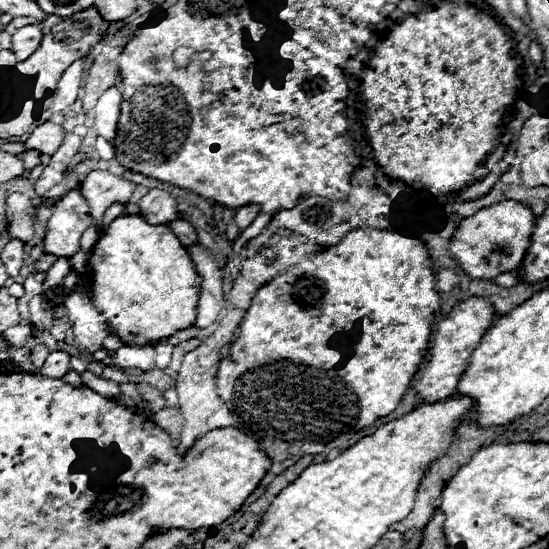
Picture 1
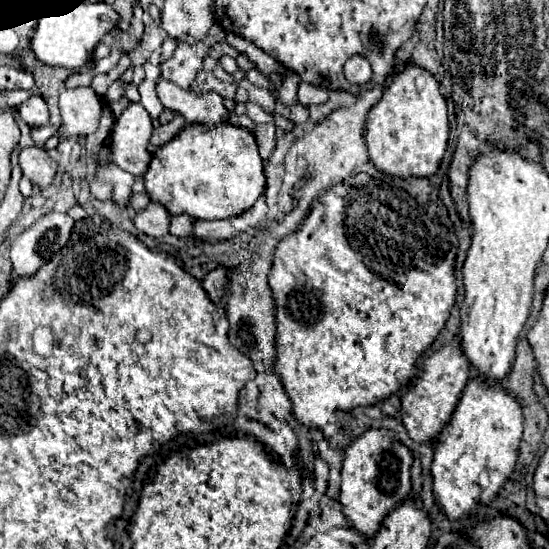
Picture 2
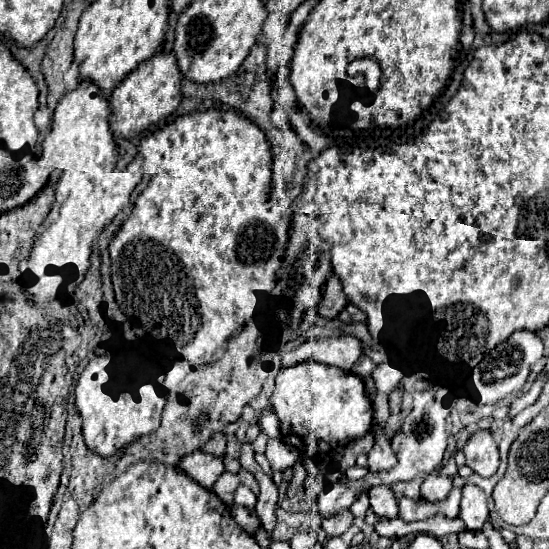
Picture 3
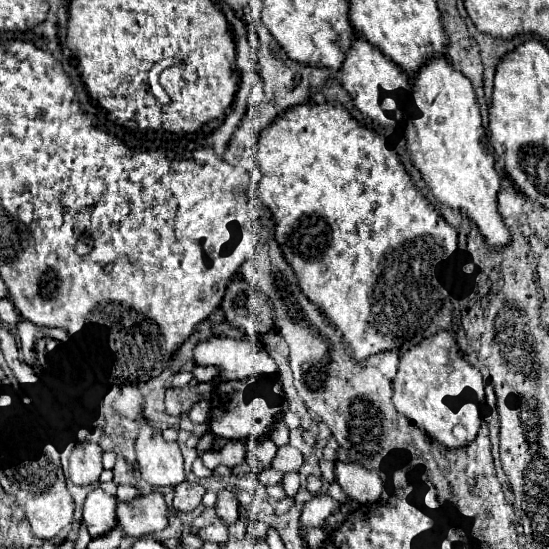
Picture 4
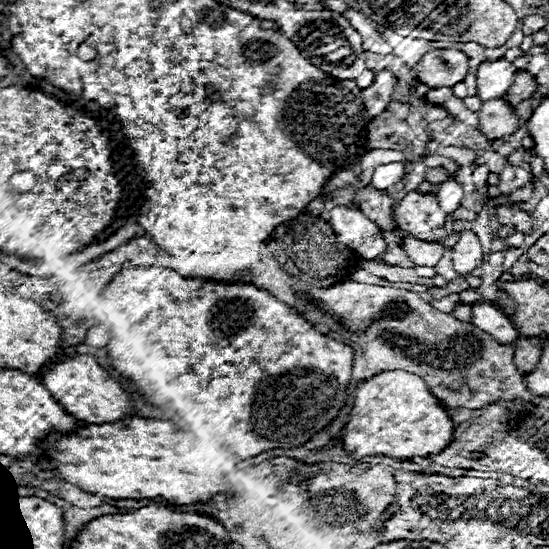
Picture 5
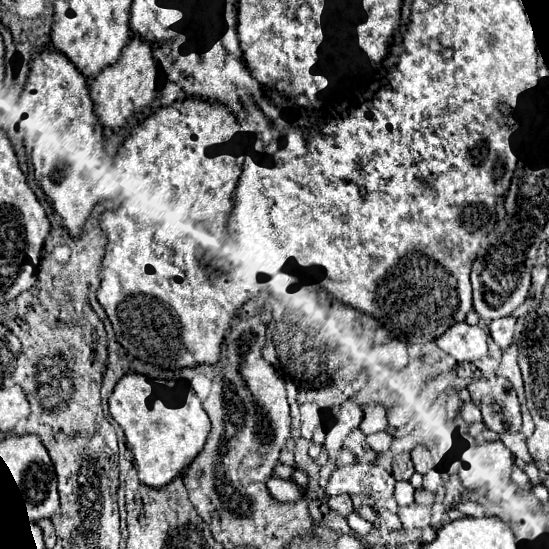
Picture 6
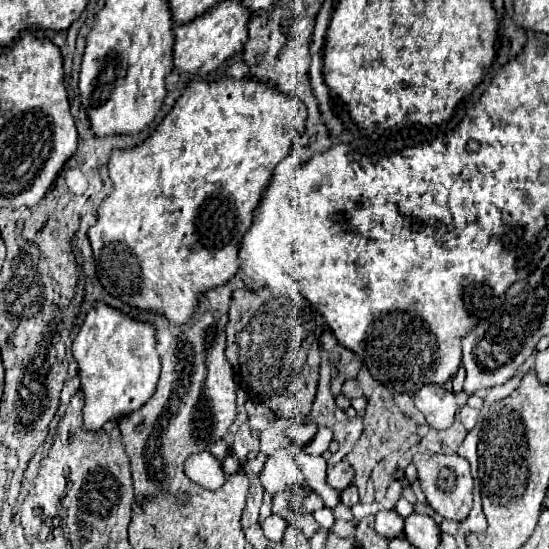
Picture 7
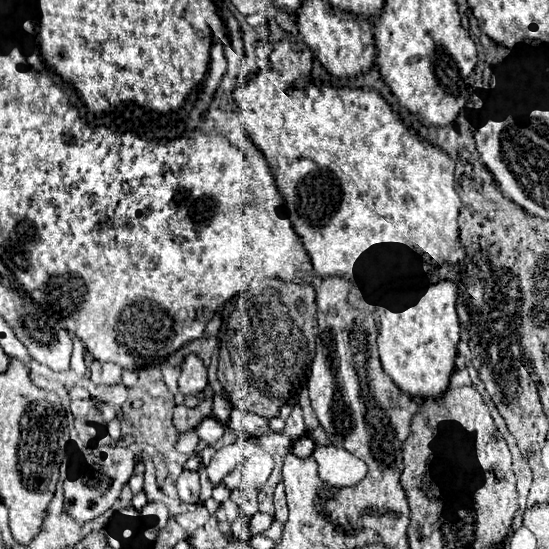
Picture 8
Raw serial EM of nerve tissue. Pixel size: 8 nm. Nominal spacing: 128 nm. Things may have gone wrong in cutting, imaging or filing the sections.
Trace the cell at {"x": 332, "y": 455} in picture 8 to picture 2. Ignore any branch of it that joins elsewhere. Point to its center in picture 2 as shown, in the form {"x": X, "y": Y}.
{"x": 308, "y": 93}

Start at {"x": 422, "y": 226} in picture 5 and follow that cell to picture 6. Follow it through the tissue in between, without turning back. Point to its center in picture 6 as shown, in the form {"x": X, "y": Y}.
{"x": 375, "y": 421}

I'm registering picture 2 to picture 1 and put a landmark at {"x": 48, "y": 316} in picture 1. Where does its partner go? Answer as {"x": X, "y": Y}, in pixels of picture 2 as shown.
{"x": 178, "y": 75}

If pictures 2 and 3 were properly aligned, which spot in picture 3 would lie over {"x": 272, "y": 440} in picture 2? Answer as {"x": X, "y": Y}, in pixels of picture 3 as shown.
{"x": 292, "y": 121}

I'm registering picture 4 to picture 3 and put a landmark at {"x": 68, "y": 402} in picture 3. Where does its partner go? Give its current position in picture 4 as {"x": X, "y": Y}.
{"x": 495, "y": 400}

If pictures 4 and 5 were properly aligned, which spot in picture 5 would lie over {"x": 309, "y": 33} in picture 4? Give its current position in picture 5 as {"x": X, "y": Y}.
{"x": 43, "y": 342}

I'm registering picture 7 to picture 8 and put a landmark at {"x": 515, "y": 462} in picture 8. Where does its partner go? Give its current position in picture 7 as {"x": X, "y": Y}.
{"x": 22, "y": 474}

